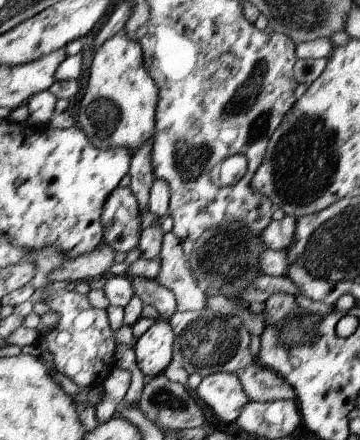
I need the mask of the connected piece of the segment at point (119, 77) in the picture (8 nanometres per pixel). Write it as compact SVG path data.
M119 32L106 40L92 58L88 86L78 112L79 126L94 148L127 148L134 156L155 132L158 88L144 68L142 49L134 40Z

